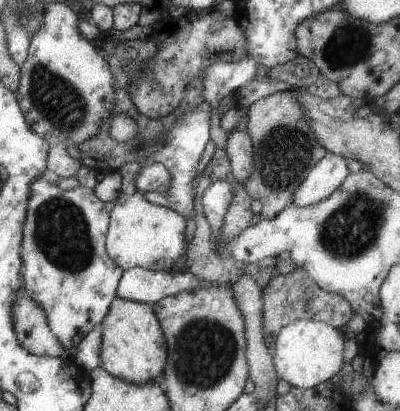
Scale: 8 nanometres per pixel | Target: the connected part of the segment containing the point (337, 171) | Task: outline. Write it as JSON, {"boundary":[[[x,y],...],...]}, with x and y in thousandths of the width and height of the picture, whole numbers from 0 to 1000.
{"boundary":[[[815,372],[753,443],[720,501],[755,506],[800,494],[843,462],[873,421],[863,382]]]}

